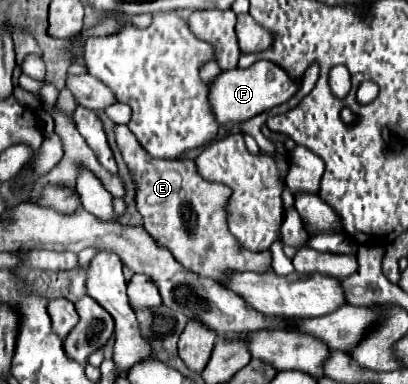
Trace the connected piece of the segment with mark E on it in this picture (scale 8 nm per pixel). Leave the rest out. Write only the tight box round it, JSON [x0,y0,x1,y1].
[114,124,272,280]

